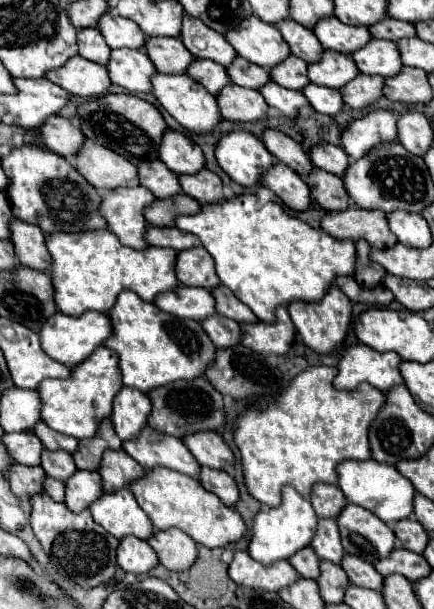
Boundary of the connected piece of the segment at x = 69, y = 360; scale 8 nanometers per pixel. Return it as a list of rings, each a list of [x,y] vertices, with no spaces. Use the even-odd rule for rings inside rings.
[[[57,311],[39,329],[41,349],[51,359],[55,359],[55,361],[59,361],[59,363],[63,363],[67,367],[75,367],[83,359],[87,359],[99,345],[103,345],[103,339],[107,339],[107,335],[111,335],[111,325],[107,321],[107,315],[105,313],[99,313],[99,311],[85,311],[79,317],[63,315],[61,311]]]

